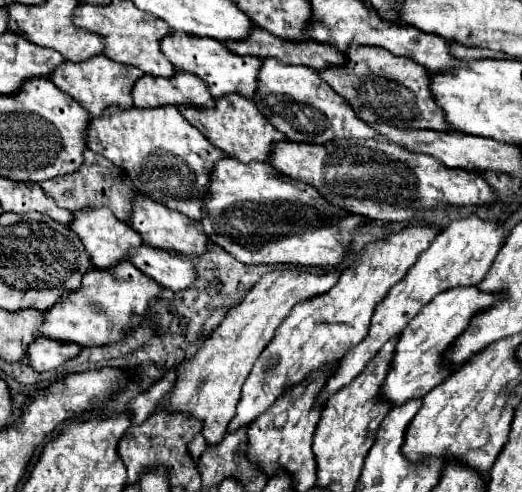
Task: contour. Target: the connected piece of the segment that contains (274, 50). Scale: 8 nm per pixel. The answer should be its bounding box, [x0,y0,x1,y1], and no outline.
[227,27,347,73]

